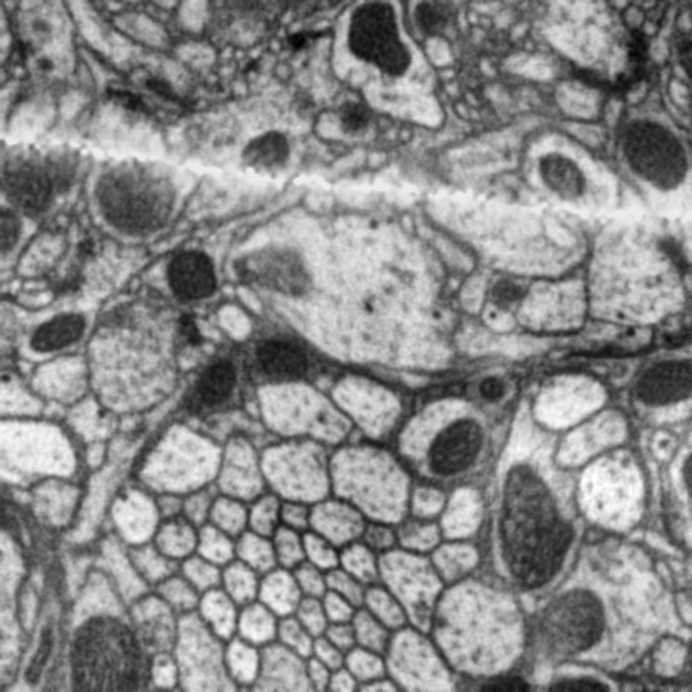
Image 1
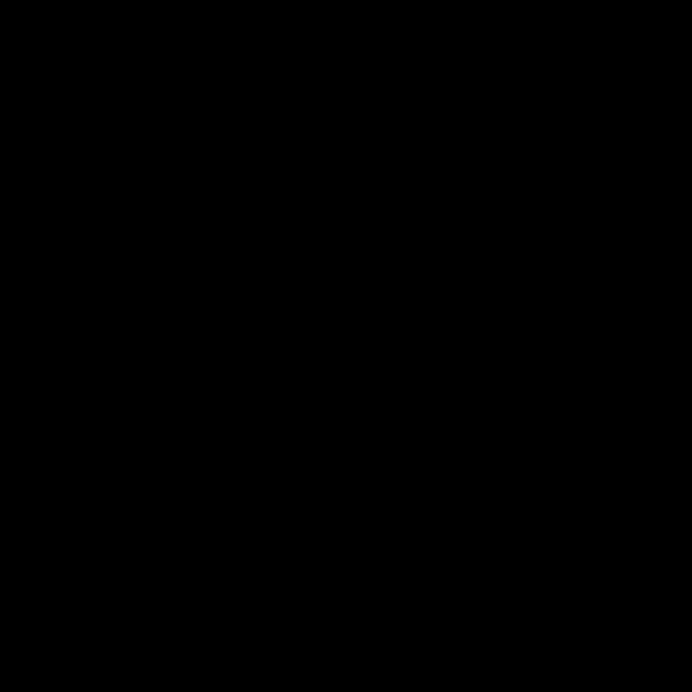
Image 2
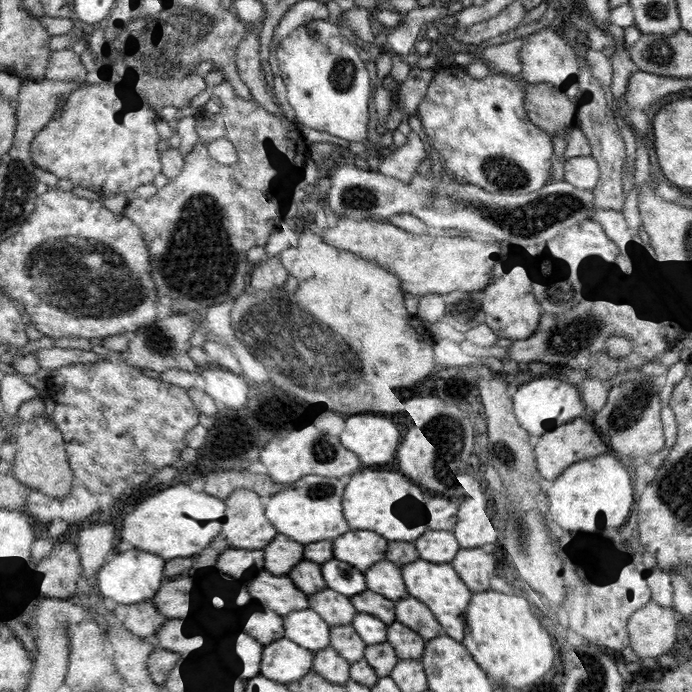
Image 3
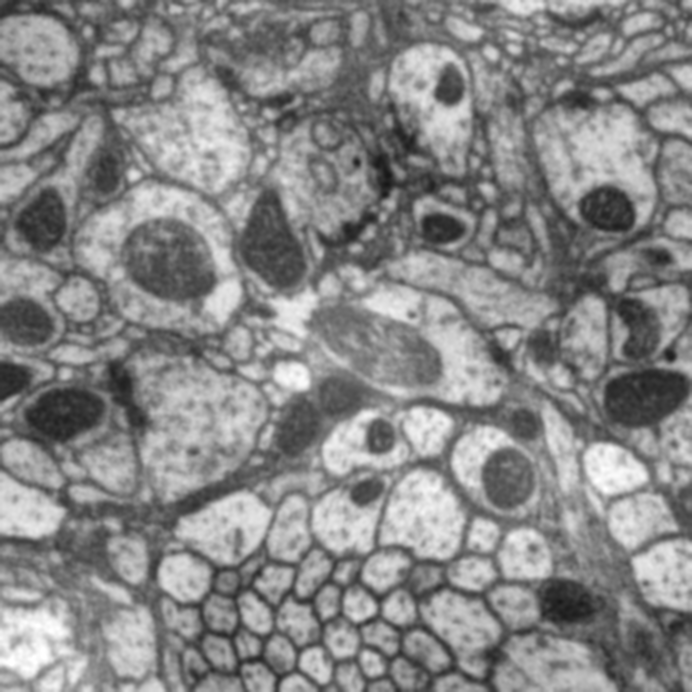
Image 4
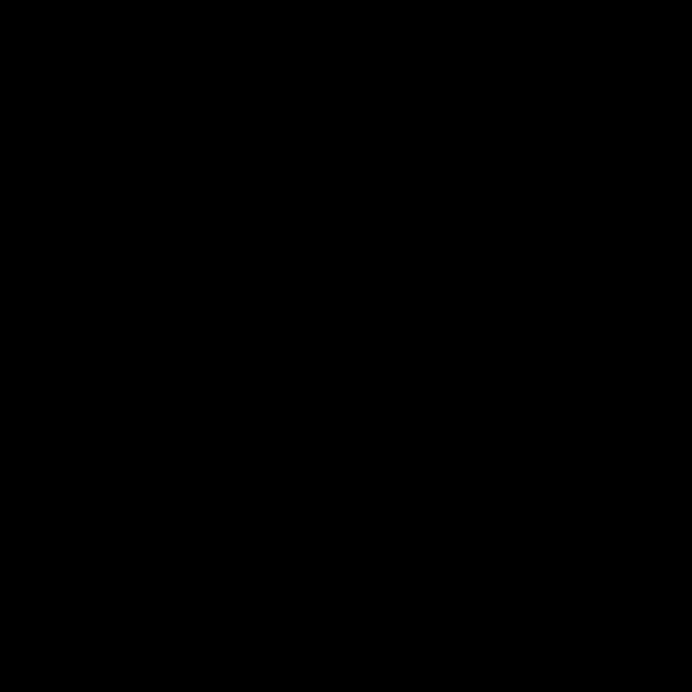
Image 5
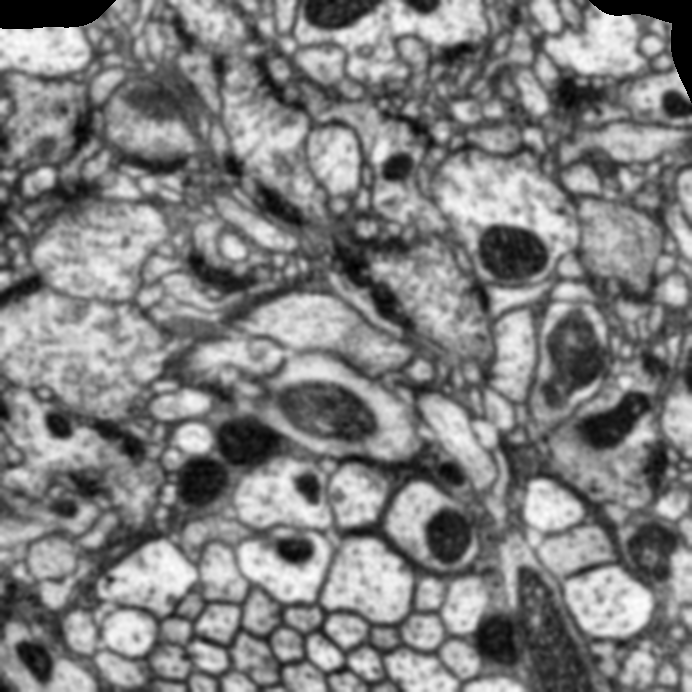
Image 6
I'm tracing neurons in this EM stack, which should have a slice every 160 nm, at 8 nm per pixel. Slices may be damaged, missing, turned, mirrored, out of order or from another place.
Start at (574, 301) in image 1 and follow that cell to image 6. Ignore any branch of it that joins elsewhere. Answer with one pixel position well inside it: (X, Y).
(514, 334)

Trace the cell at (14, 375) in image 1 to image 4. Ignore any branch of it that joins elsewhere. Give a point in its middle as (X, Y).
(31, 461)

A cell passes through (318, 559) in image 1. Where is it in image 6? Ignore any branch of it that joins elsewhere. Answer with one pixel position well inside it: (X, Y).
(328, 658)

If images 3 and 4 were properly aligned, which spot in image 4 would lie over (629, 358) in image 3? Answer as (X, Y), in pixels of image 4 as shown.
(689, 433)

